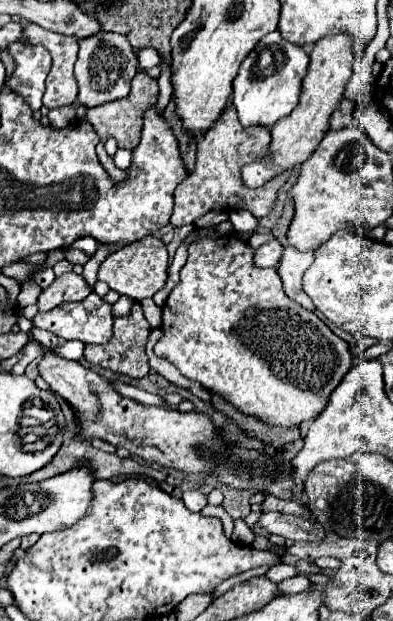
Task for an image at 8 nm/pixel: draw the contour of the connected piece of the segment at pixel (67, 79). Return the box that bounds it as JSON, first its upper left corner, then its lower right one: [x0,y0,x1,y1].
[25,24,79,108]

